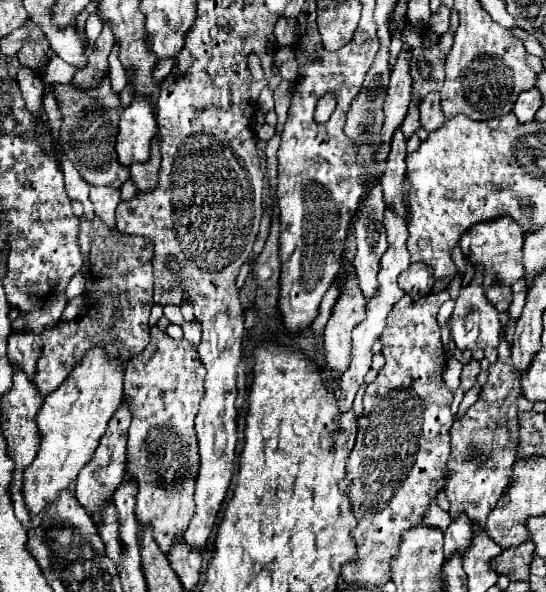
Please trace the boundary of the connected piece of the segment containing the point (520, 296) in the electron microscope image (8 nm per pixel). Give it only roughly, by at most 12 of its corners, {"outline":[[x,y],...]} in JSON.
{"outline":[[520,280],[512,286],[512,318],[520,316],[526,300],[526,284]]}

